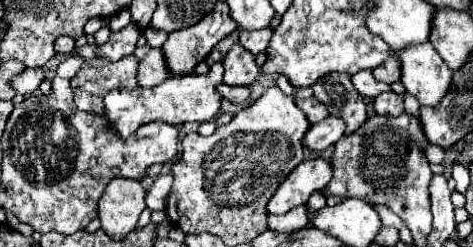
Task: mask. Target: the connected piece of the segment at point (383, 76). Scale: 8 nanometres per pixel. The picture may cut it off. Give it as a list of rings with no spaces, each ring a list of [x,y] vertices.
[[[393,55],[389,59],[385,59],[381,65],[377,65],[375,69],[371,69],[373,77],[377,81],[383,81],[383,83],[395,83],[401,79],[401,67],[399,67],[399,59],[395,59]]]

